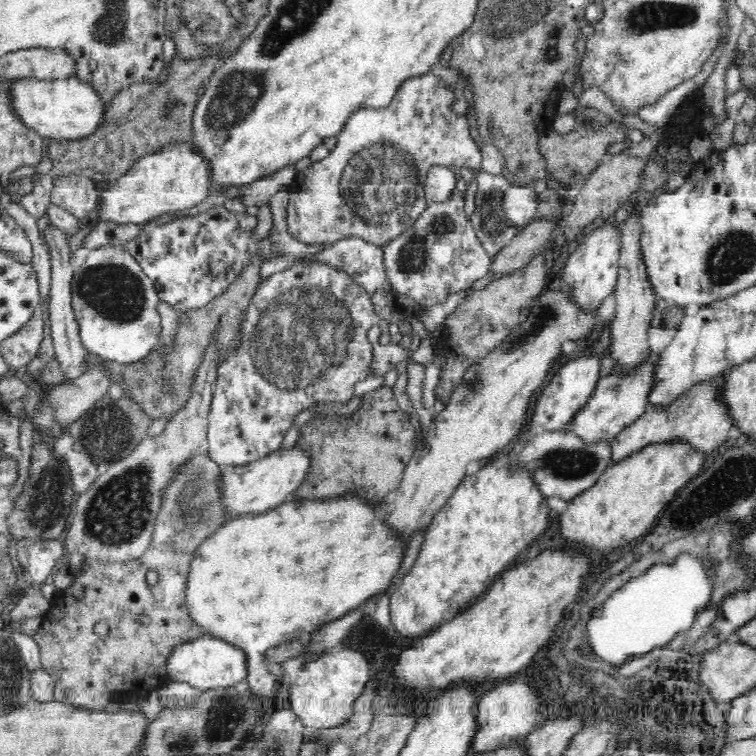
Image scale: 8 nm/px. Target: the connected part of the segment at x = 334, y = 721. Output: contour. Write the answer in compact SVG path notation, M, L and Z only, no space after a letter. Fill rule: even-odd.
M339 647L308 659L302 672L289 688L291 710L298 714L308 729L336 728L353 713L354 702L372 679L367 658L361 652Z

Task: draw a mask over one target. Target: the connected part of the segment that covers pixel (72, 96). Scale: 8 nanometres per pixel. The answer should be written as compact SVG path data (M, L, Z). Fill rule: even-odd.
M72 76L63 79L38 80L24 78L14 80L14 109L22 117L26 125L32 127L37 134L51 140L77 142L94 137L97 131L106 124L107 103L98 90L88 81Z

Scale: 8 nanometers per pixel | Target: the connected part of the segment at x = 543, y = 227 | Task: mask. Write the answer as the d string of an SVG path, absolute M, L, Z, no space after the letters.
M538 218L520 228L518 234L493 257L494 261L489 266L492 281L525 267L537 252L550 246L553 232L554 222Z

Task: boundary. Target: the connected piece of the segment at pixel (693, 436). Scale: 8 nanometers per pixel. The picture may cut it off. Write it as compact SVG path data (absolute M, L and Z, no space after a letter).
M725 372L720 375L699 380L690 385L684 392L672 399L666 405L649 405L644 414L630 426L623 428L614 438L612 444L613 462L640 450L643 446L653 442L667 441L676 437L686 437L694 448L709 454L718 448L728 438L728 432L734 428L734 417L730 415L730 407L724 401Z

